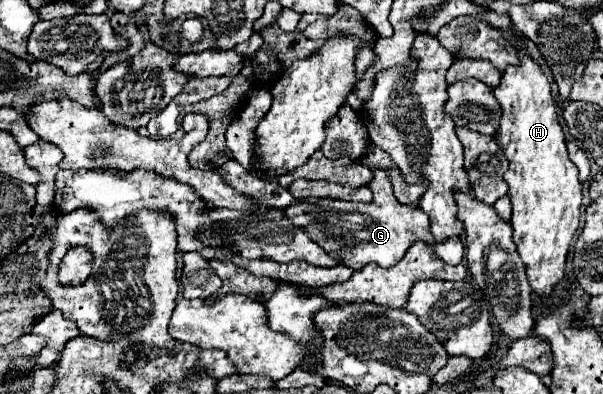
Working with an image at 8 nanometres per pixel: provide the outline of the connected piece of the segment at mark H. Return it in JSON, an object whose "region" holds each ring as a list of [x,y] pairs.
{"region":[[[514,48],[520,64],[502,72],[500,84],[492,90],[502,108],[496,142],[504,150],[510,168],[504,172],[512,200],[512,228],[518,254],[534,292],[550,294],[564,276],[570,240],[578,230],[582,184],[578,170],[568,158],[562,124],[558,122],[550,82],[526,48]]]}

